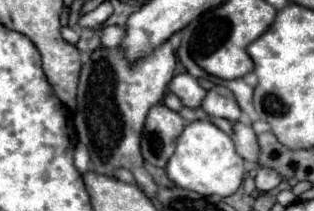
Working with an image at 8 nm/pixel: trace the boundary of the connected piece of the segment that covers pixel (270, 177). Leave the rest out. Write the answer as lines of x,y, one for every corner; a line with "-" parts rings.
258,167
258,173
256,173
256,189
266,193
270,189
274,189
282,179
280,175
274,171
274,169
266,169
266,167

